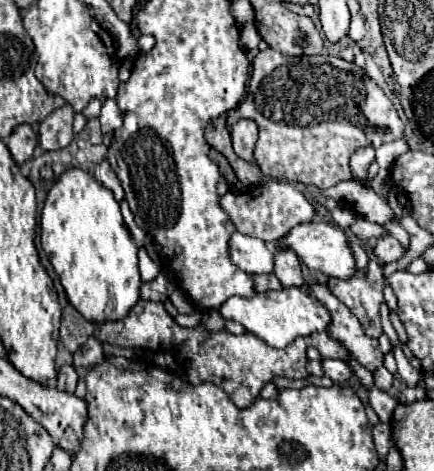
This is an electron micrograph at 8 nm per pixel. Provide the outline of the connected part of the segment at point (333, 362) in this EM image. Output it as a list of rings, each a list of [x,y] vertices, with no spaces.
[[[322,359],[324,375],[328,375],[334,383],[346,383],[350,377],[350,369],[344,361],[340,359]]]

